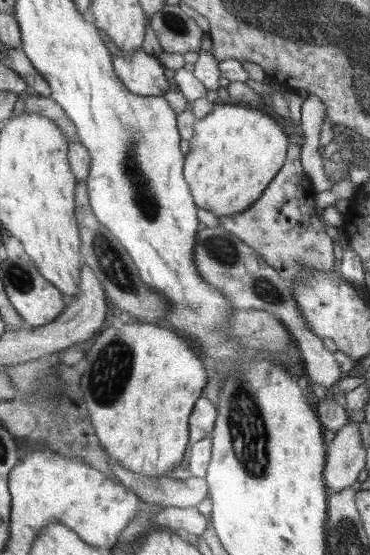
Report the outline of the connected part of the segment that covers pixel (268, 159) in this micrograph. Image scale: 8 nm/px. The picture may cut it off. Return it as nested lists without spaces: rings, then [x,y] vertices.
[[[231,100],[214,103],[211,112],[194,124],[193,136],[189,139],[190,150],[185,155],[183,176],[196,208],[209,211],[215,216],[240,214],[250,208],[282,167],[289,145],[284,128],[278,126],[270,115]]]

